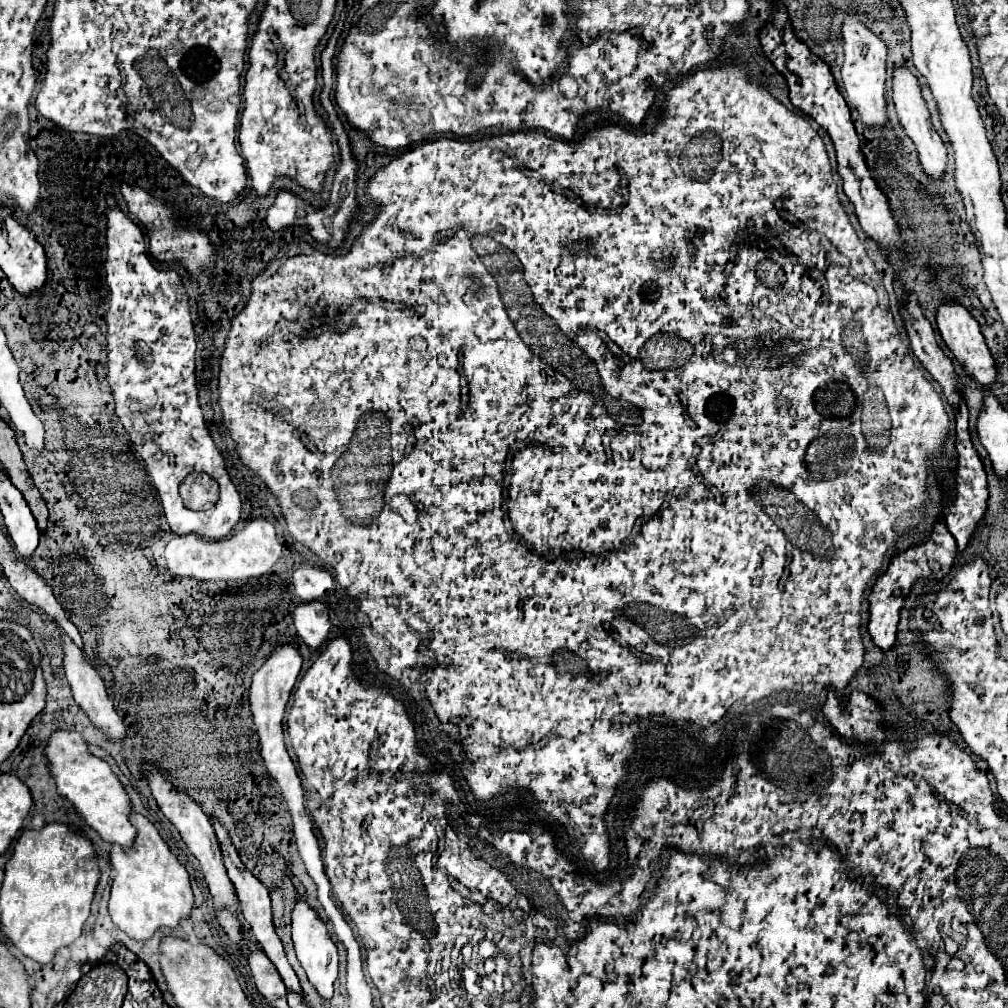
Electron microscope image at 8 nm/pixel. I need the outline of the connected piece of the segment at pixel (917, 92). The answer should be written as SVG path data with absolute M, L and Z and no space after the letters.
M895 69L893 71L893 103L895 103L895 109L897 109L897 115L899 115L899 121L905 129L905 133L913 139L913 143L917 145L919 149L919 161L921 161L921 167L925 171L925 175L929 175L929 179L937 181L945 175L947 171L947 147L945 143L941 141L939 133L935 131L933 123L931 123L931 115L929 115L929 109L921 97L921 89L919 89L919 83L915 79L915 75L907 69Z

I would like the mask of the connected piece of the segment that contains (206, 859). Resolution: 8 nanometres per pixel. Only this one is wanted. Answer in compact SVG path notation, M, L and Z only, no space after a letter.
M145 765L145 771L149 775L149 785L151 785L151 793L159 805L159 809L163 811L163 815L177 827L177 831L181 833L185 845L191 849L191 853L199 859L201 863L201 871L205 875L205 881L209 885L209 891L213 895L213 903L215 903L215 915L217 915L217 921L219 925L223 927L223 931L229 935L229 939L241 947L241 927L243 927L243 919L241 919L241 907L237 903L237 895L233 891L233 883L229 881L227 877L227 871L225 871L225 865L223 865L223 855L221 855L221 845L217 843L217 835L213 831L213 825L211 825L211 819L197 807L197 803L185 795L185 793L179 793L175 791L165 779L163 775L159 775L155 771L155 767L149 767Z

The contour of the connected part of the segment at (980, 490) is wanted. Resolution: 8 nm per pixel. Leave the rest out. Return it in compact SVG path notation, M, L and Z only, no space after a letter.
M965 401L959 405L957 411L957 453L959 453L959 469L957 469L957 497L951 503L949 509L945 509L945 523L947 529L951 531L951 535L957 541L959 553L963 553L973 537L973 533L977 531L977 525L983 521L985 511L987 511L987 501L989 501L989 487L987 487L987 473L983 467L983 461L977 453L977 449L971 443L971 435L969 435L969 425L967 425L967 405Z

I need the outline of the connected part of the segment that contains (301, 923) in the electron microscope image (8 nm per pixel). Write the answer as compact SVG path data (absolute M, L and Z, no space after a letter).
M297 903L293 909L293 943L295 943L297 959L305 969L311 985L317 989L317 993L323 999L329 1001L333 997L333 983L337 979L337 947L327 935L323 921L307 903Z

